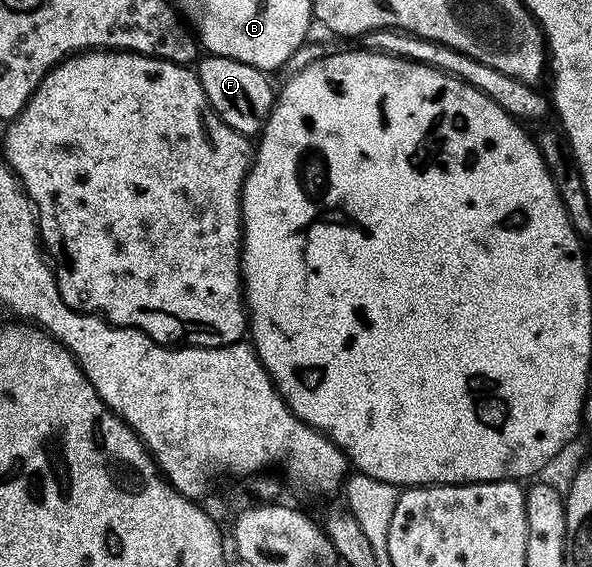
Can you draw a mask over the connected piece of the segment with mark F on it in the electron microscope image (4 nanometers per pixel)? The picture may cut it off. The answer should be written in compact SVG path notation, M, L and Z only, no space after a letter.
M206 53L196 63L195 69L211 108L220 116L223 124L246 136L260 135L275 101L275 86L273 90L269 83L270 75L251 64L243 64L243 60L231 60L227 56L211 53Z

